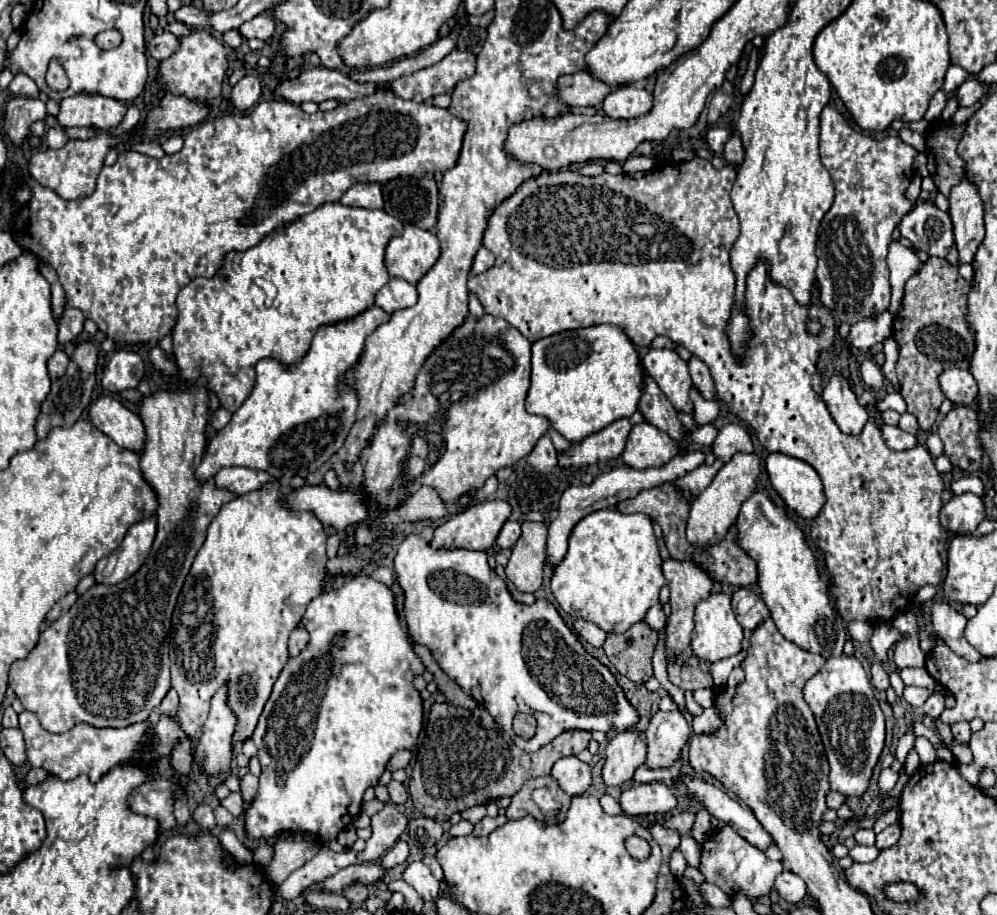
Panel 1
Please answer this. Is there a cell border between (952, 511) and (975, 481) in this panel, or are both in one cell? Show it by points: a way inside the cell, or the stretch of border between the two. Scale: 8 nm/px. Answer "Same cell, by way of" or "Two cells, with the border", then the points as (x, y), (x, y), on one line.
Two cells, with the border (950, 490), (954, 495), (972, 492), (973, 494), (982, 497)

